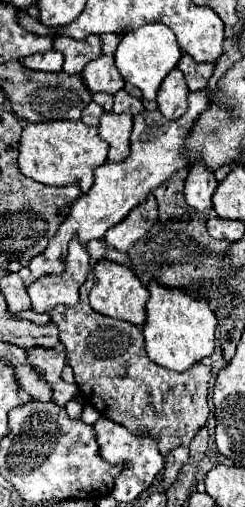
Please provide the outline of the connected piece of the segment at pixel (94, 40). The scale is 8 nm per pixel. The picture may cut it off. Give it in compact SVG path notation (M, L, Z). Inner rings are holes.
M97 34L87 36L83 40L73 40L67 36L55 36L53 48L63 52L63 56L65 56L63 70L67 74L81 74L87 62L101 56L101 38Z

